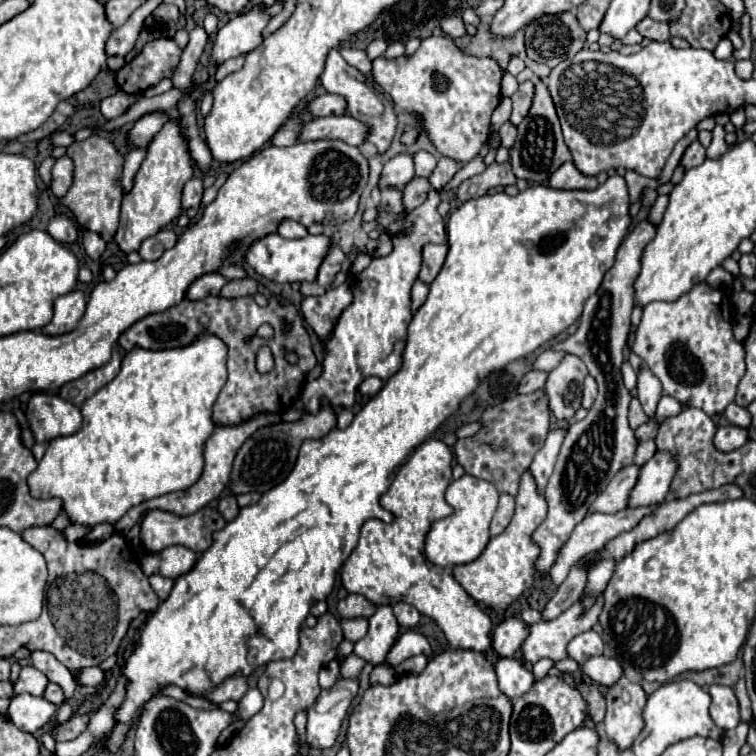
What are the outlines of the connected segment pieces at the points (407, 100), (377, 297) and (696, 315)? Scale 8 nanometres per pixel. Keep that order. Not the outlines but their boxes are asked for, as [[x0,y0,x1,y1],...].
[[373,36,503,162],[303,190,445,412],[631,282,745,416]]

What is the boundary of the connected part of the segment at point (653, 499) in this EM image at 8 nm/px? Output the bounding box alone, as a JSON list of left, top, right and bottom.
[629,452,677,508]

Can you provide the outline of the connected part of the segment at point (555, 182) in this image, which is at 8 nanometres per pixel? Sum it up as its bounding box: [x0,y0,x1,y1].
[549,162,597,190]

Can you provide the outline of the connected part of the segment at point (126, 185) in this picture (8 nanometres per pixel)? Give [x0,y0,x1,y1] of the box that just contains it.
[121,150,145,194]

